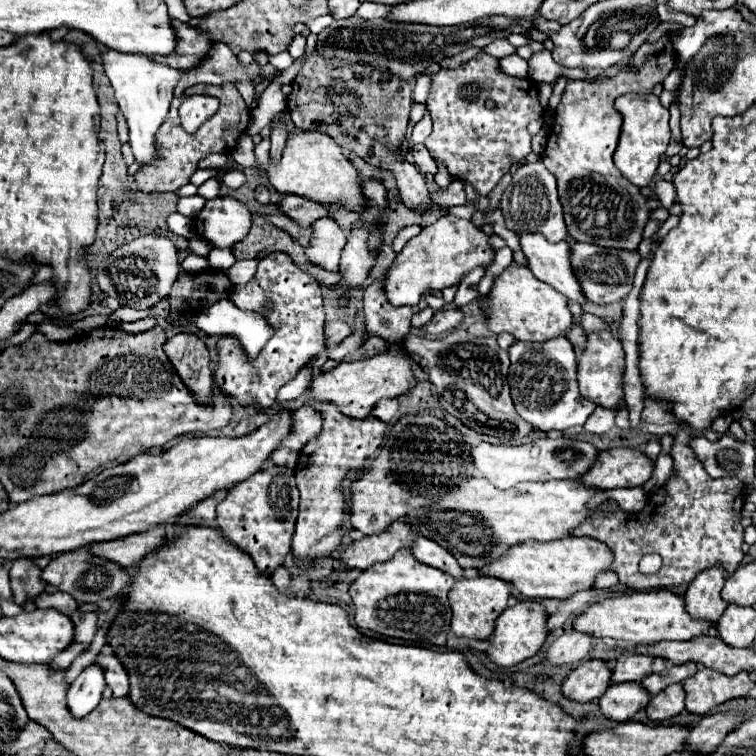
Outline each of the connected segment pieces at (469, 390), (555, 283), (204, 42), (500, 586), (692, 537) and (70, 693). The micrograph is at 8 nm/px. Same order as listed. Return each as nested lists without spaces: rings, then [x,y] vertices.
[[[453,330],[445,338],[423,338],[417,334],[409,334],[403,342],[407,352],[417,354],[427,362],[429,380],[437,390],[439,402],[443,410],[465,426],[479,434],[497,436],[497,438],[523,438],[531,432],[531,426],[517,414],[509,384],[507,384],[507,370],[509,370],[509,356],[507,350],[499,348],[495,336],[477,338],[467,330]]]
[[[517,232],[517,236],[521,252],[525,254],[527,266],[535,274],[535,278],[551,284],[557,292],[561,292],[569,300],[577,300],[579,304],[583,304],[585,296],[581,294],[579,282],[571,270],[567,242],[549,244],[545,236],[527,232],[525,234]]]
[[[171,20],[171,26],[175,28],[177,34],[177,48],[173,50],[173,54],[157,56],[155,60],[177,70],[189,70],[203,58],[203,54],[209,52],[213,42],[209,40],[207,34],[201,34],[197,28],[191,28],[185,22]]]
[[[461,578],[453,584],[449,592],[449,604],[451,604],[451,630],[457,636],[465,638],[479,638],[485,640],[493,632],[493,622],[495,618],[507,608],[509,600],[509,584],[507,582],[497,582],[495,578]]]
[[[685,430],[675,436],[675,444],[669,452],[673,458],[671,476],[665,486],[651,492],[643,512],[627,514],[619,508],[599,510],[571,532],[573,536],[591,536],[607,544],[615,556],[611,570],[625,586],[639,588],[643,582],[639,580],[639,560],[649,552],[657,552],[663,558],[661,570],[653,576],[655,588],[689,584],[701,570],[713,568],[717,564],[731,574],[743,560],[743,528],[739,526],[743,484],[737,478],[709,478],[701,462],[697,462],[693,452],[689,452],[691,438],[693,436]]]
[[[95,664],[87,666],[81,676],[67,690],[67,710],[73,718],[85,718],[101,702],[101,692],[105,688],[103,670]]]

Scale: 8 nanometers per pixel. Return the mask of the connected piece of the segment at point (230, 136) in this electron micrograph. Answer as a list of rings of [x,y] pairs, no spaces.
[[[221,84],[221,86],[191,86],[187,90],[187,96],[191,94],[207,94],[207,96],[215,96],[219,100],[219,110],[205,122],[201,124],[201,128],[193,134],[187,134],[179,122],[179,114],[177,108],[181,104],[181,98],[173,98],[169,114],[163,122],[163,126],[157,130],[157,160],[143,166],[137,174],[135,174],[135,182],[139,186],[141,192],[175,192],[181,186],[189,184],[193,172],[197,170],[197,162],[201,158],[205,158],[207,154],[213,152],[221,152],[221,154],[229,154],[233,150],[233,146],[237,144],[237,138],[241,132],[247,130],[249,120],[251,120],[251,112],[245,104],[245,100],[241,98],[241,94],[237,92],[237,88],[233,84]]]

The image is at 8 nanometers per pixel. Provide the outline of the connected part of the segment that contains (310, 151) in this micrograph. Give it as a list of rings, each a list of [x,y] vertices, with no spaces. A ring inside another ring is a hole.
[[[291,132],[283,150],[281,162],[269,162],[265,168],[271,186],[277,192],[297,194],[317,204],[345,206],[349,212],[363,214],[367,200],[361,192],[361,176],[353,164],[345,158],[341,146],[321,132]]]

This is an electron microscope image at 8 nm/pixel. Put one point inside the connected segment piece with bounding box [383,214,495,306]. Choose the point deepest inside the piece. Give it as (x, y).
(444, 253)

